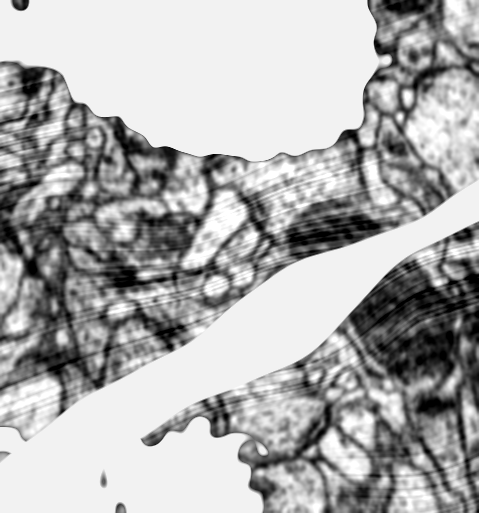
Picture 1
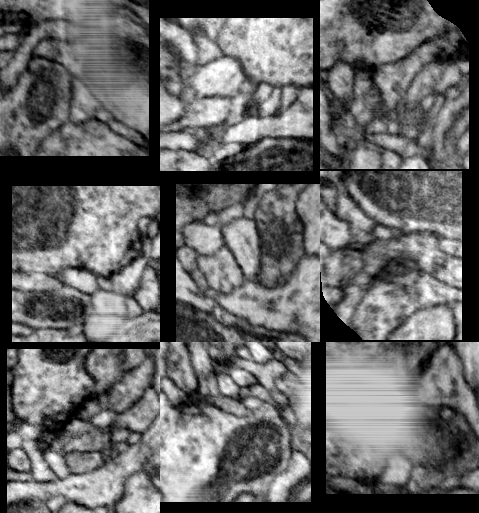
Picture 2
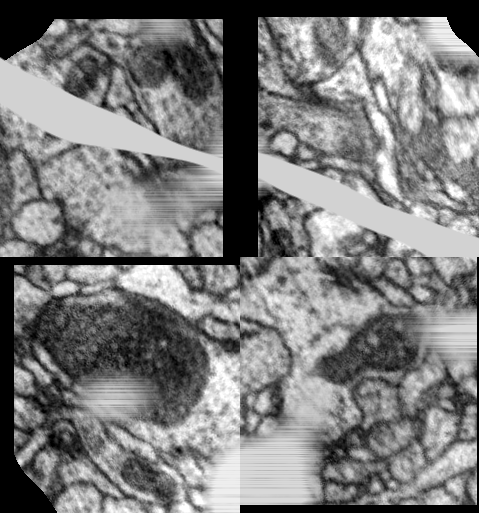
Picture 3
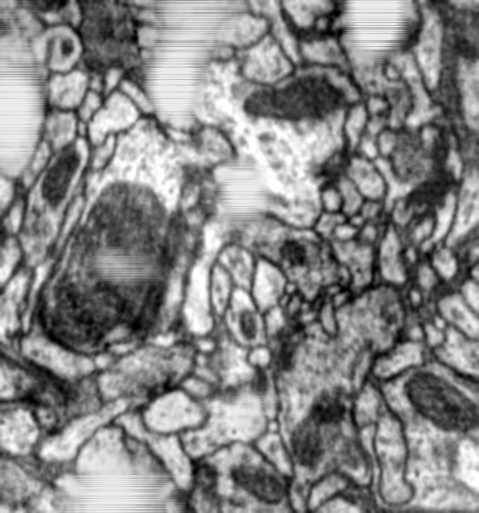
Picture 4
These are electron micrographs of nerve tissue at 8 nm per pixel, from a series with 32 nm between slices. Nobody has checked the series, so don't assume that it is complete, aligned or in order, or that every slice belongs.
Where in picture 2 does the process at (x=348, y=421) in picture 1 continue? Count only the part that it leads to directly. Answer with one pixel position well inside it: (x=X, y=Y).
(x=204, y=112)

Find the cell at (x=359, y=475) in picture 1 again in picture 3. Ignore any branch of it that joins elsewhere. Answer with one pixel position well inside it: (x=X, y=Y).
(x=40, y=223)

